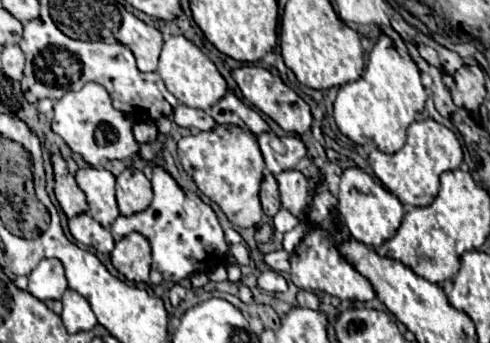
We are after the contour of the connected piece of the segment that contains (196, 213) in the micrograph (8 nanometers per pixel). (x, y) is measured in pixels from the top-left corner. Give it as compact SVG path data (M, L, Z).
M164 167L154 169L152 191L154 199L146 211L132 217L120 215L110 225L114 241L120 241L134 231L144 235L152 247L152 269L156 269L168 283L182 283L192 273L206 273L212 267L222 265L228 257L228 243L212 207L196 193L184 193Z

